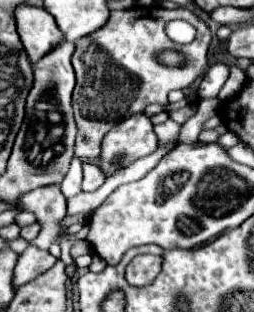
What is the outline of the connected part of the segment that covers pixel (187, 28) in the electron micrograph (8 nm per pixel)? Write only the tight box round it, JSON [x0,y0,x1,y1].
[165,21,196,43]

